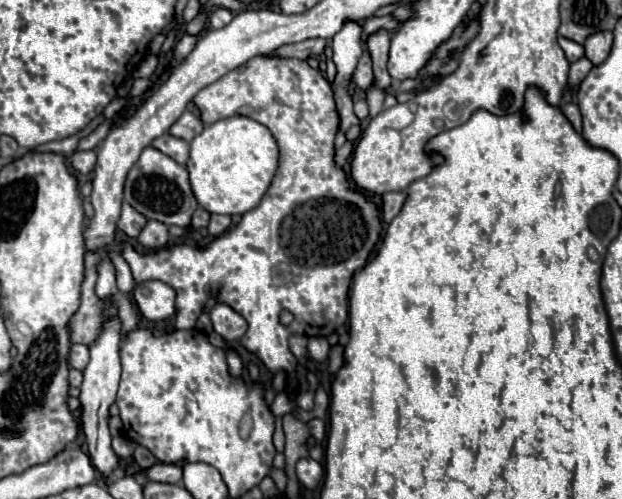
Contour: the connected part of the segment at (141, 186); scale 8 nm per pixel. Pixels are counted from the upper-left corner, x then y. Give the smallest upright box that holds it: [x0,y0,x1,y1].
[125,146,197,226]

